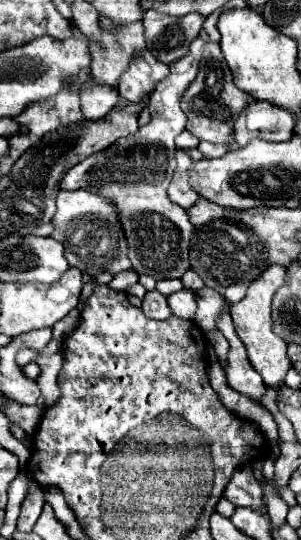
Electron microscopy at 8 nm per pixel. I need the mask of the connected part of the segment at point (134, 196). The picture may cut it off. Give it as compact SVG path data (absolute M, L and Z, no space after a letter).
M200 34L188 54L170 64L170 76L164 78L152 98L148 102L152 120L146 126L128 138L114 142L108 150L96 152L88 156L84 162L76 164L62 178L62 190L88 190L108 198L118 208L118 218L124 228L124 236L128 240L128 258L132 260L132 268L138 274L148 274L156 280L164 278L182 278L186 270L190 270L188 250L190 250L190 234L192 224L188 222L188 214L182 206L176 206L168 200L166 188L172 180L172 172L176 168L174 138L184 130L186 116L180 110L180 100L188 84L198 74L198 62L204 46L204 36Z

